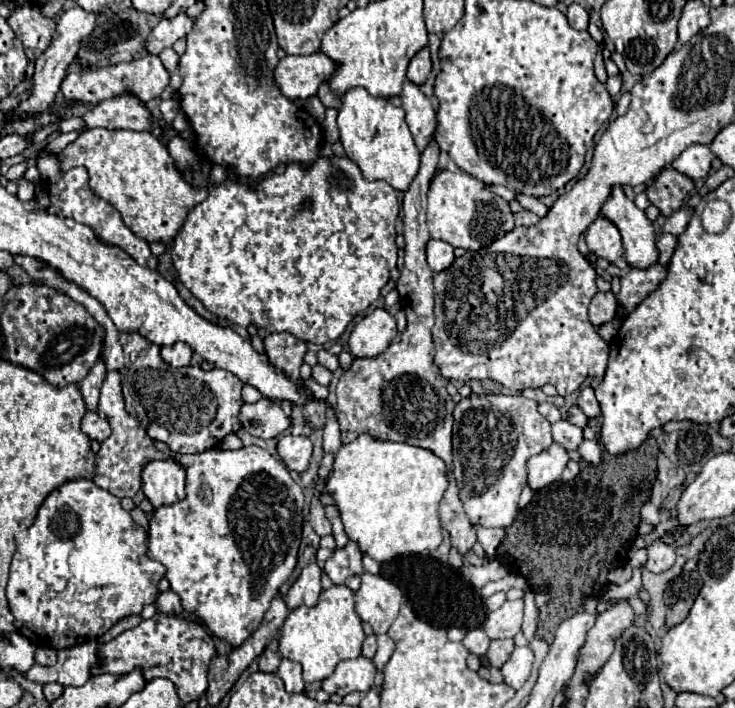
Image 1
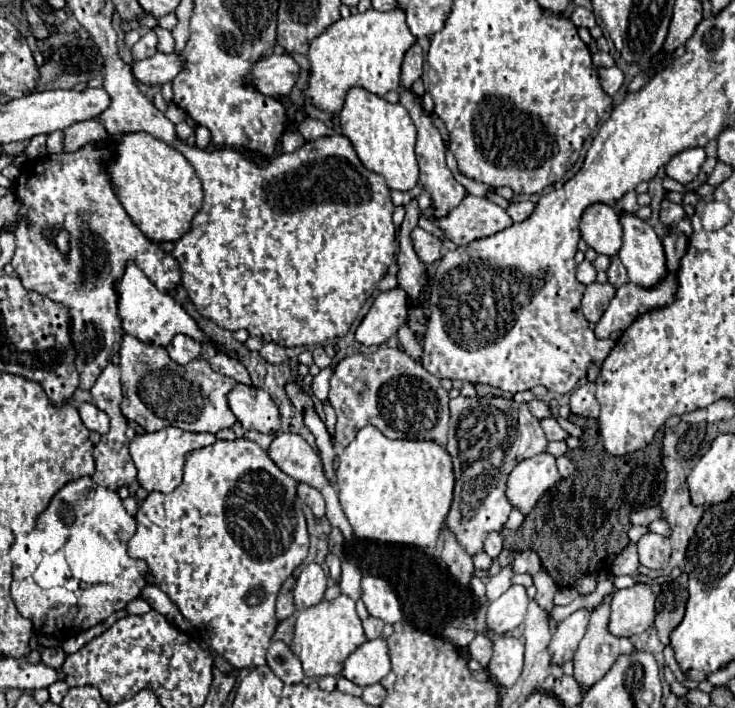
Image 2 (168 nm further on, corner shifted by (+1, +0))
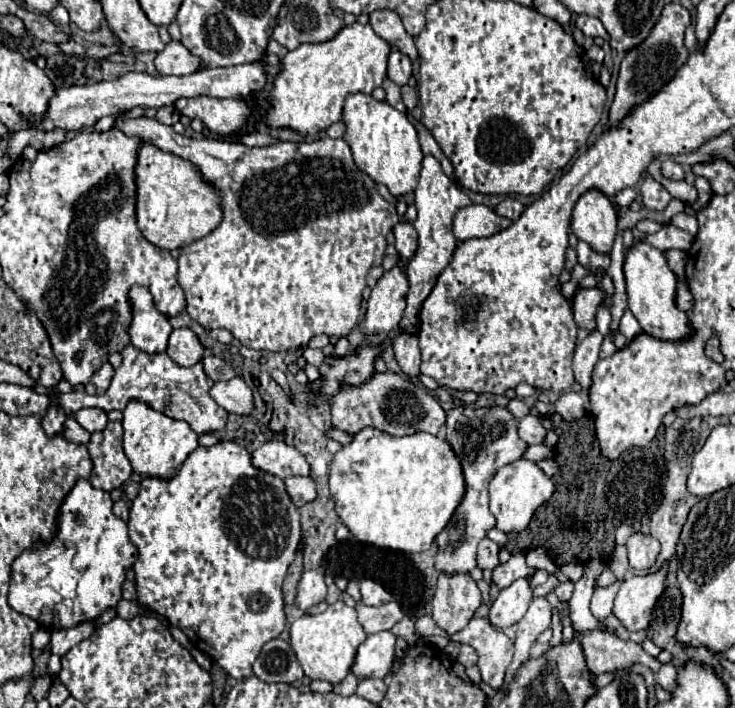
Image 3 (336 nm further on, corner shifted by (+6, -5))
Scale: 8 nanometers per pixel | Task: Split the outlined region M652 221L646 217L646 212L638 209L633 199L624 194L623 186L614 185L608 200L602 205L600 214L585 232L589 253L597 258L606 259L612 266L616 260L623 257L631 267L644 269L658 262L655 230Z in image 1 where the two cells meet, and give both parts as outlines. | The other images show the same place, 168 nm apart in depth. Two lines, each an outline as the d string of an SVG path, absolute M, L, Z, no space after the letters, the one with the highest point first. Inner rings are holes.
M614 185L599 216L616 225L623 241L623 258L631 267L644 269L658 262L655 230L646 212L638 209L633 199L624 194L623 186Z
M598 216L585 232L589 253L597 258L606 259L612 266L624 256L623 241L616 225L608 219Z

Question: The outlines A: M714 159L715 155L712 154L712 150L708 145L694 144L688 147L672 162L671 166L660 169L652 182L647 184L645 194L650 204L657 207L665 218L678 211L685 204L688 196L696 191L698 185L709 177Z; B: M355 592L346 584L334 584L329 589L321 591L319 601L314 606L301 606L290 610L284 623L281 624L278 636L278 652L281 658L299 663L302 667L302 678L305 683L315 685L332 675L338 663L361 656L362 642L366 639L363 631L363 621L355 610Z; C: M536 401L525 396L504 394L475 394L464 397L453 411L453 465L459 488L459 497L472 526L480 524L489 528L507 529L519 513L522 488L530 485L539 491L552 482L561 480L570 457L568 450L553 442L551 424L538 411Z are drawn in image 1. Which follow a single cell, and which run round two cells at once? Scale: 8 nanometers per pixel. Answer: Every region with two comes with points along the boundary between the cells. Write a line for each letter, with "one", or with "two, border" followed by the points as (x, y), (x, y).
A: two, border (670, 166), (674, 166), (699, 183)
B: one
C: two, border (553, 442), (537, 454), (534, 454), (527, 461), (527, 484)

